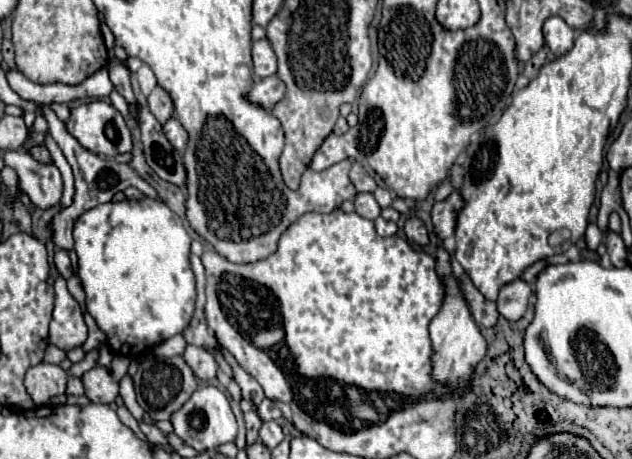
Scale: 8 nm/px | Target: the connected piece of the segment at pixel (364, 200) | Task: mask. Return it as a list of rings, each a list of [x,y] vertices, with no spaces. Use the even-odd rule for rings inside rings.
[[[357,193],[355,211],[365,219],[377,219],[381,213],[381,207],[377,205],[377,201],[373,199],[371,193]]]

